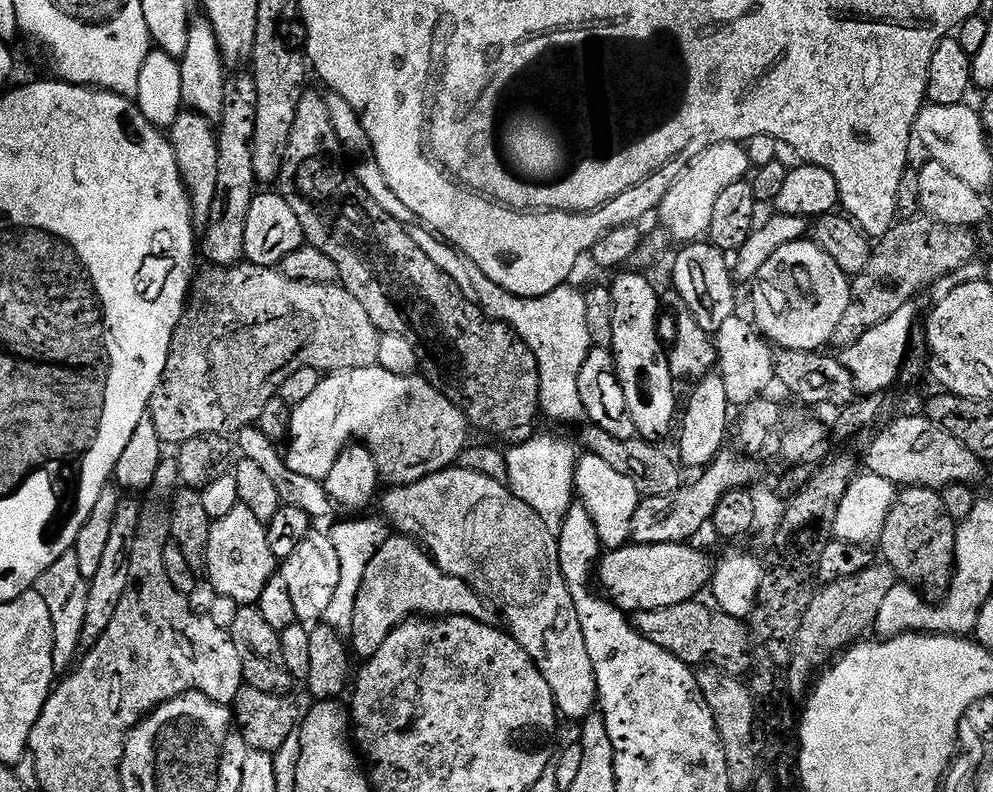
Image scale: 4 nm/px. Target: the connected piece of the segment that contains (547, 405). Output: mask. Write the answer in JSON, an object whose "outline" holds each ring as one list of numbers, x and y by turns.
{"outline":[[468,266,466,273,474,286,475,303,480,305,484,315,513,328,522,338,524,348,536,360,536,370,540,375,541,413,564,424,571,420,583,421,585,415,582,398,578,398,578,374,582,362,586,362,594,347,586,318,585,293,573,286,565,286,543,294,517,294,490,282,482,270]]}

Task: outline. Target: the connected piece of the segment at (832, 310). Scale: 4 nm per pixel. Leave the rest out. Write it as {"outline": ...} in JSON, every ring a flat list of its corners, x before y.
{"outline":[[811,239,795,240,770,254,766,266,758,270,752,288,755,327,763,339,776,348,815,352,831,341,846,306,850,306,852,286,838,262]]}

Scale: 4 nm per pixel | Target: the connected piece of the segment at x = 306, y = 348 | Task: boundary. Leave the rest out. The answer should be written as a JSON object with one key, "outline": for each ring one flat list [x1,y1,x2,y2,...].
{"outline":[[247,262,231,266,208,264,204,266,201,272,199,269,199,272,193,277,192,286,189,289,187,306,182,314,182,318,176,323,176,332,172,336,172,345,168,351,168,361,163,368,158,384,154,386,154,390,148,399,147,415,154,422,154,430,156,430,160,438,161,445,164,446,168,446,168,444,179,446,185,444,190,438,220,434,223,428,239,430,249,422,256,422,258,420,261,407,258,403,261,399,260,391,263,390,264,383,275,372,281,371,280,373,283,373,285,370,291,369,295,364,302,368,313,368,322,374,345,372,351,368,370,368,376,364,380,337,381,333,376,331,374,322,370,322,370,314,366,312,366,309,362,306,362,302,358,302,358,298,354,298,354,294,347,292,339,283,315,284,314,282,294,282,282,275,276,268,263,268,257,264]]}

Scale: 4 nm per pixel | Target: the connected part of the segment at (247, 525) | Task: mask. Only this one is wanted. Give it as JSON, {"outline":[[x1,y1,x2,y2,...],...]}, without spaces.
{"outline":[[241,503,222,518,212,521,204,550,203,571,208,572,213,590,233,600,233,605,255,605,266,588,266,582,278,572,278,561,274,554,270,554,270,542,266,542,265,521,254,518,254,513]]}

